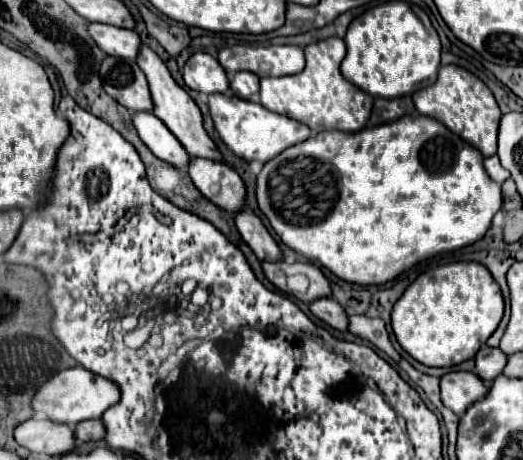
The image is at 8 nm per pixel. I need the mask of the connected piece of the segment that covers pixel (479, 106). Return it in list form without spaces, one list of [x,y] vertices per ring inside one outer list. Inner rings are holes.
[[[455,64],[441,66],[437,82],[429,88],[415,92],[413,102],[421,114],[443,122],[451,132],[455,132],[457,136],[467,140],[471,146],[475,146],[483,156],[497,154],[497,130],[499,130],[501,110],[491,90],[465,68]]]

